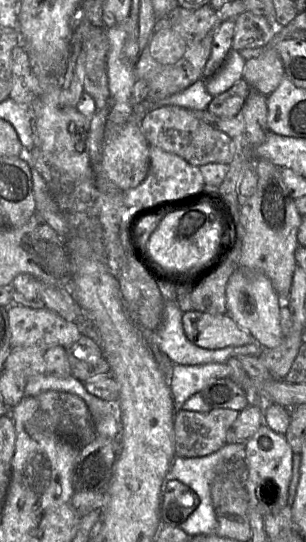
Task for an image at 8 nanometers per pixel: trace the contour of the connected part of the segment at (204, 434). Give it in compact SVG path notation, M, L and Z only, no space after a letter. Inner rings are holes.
M211 409L207 413L180 410L174 417L176 455L201 457L226 444L226 434L238 417L233 409Z

